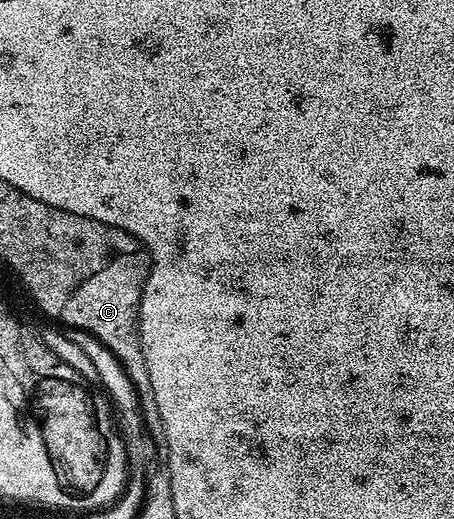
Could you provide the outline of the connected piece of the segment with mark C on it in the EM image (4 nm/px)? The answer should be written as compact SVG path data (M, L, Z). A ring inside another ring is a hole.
M138 250L134 254L115 256L110 263L102 266L102 270L98 270L98 274L90 274L86 282L73 290L59 319L66 322L68 328L86 330L98 338L98 342L106 345L114 358L118 358L136 395L140 397L140 413L144 416L144 425L149 434L160 442L164 438L164 427L158 414L158 402L154 398L154 386L150 386L150 370L146 370L140 341L140 303L149 271L150 257L147 251Z

